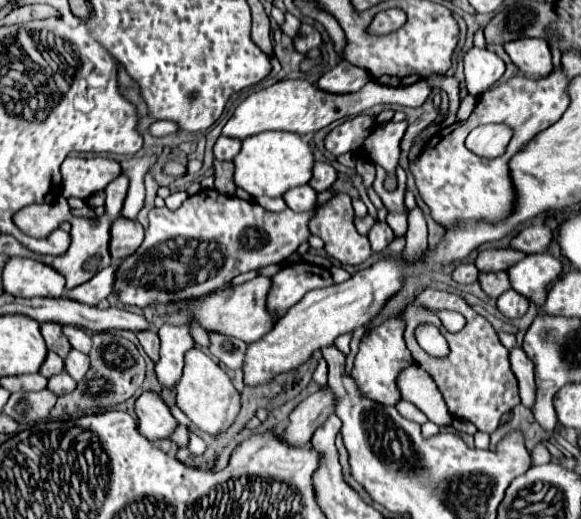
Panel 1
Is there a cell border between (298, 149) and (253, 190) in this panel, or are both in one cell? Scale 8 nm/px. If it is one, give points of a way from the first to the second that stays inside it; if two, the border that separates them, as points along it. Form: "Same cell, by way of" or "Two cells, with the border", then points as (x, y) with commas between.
Same cell, by way of (279, 146), (266, 156), (252, 168), (252, 188)

